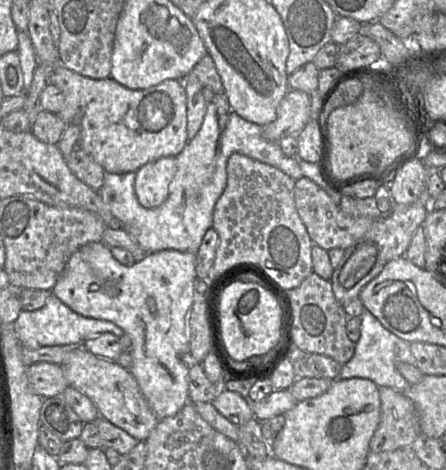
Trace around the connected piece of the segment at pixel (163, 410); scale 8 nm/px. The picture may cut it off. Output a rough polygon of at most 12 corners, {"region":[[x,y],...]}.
{"region":[[101,242],[51,292],[133,343],[158,420],[189,402],[196,254],[124,266]]}

